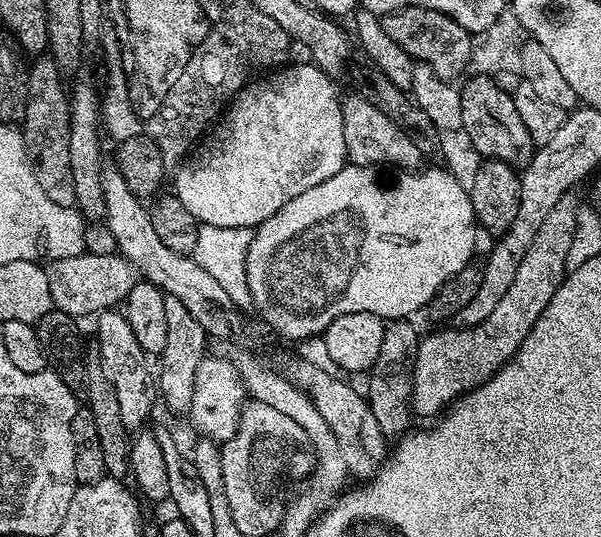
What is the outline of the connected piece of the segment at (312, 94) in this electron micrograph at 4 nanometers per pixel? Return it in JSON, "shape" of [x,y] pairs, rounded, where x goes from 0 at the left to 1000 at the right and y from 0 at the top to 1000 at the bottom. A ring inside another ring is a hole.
{"shape":[[[521,115],[488,119],[464,125],[461,130],[438,140],[434,145],[418,147],[416,155],[383,188],[373,214],[354,233],[348,251],[311,289],[309,296],[296,307],[293,318],[288,322],[288,328],[291,326],[290,350],[286,350],[288,363],[296,365],[300,376],[306,376],[306,385],[313,389],[313,399],[319,399],[331,419],[399,421],[401,425],[424,426],[446,406],[453,406],[453,399],[459,399],[459,391],[466,391],[466,384],[486,376],[486,369],[493,369],[499,361],[516,358],[519,346],[532,346],[532,339],[546,339],[546,331],[552,331],[552,324],[559,324],[566,315],[576,311],[579,300],[576,296],[576,272],[572,268],[569,186],[566,184],[566,177],[562,179],[561,168],[556,166],[557,151],[544,134],[532,132],[527,119]]]}

